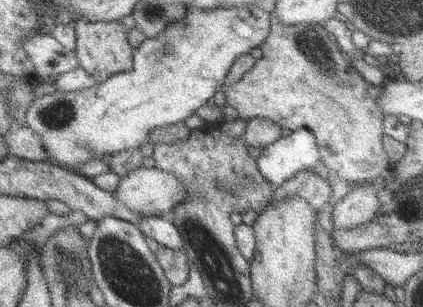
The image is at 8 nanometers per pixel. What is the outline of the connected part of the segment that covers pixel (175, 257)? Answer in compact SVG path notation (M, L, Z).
M145 237L148 249L154 254L158 266L170 287L180 286L188 276L189 260L183 250L171 250L157 244L152 238Z

